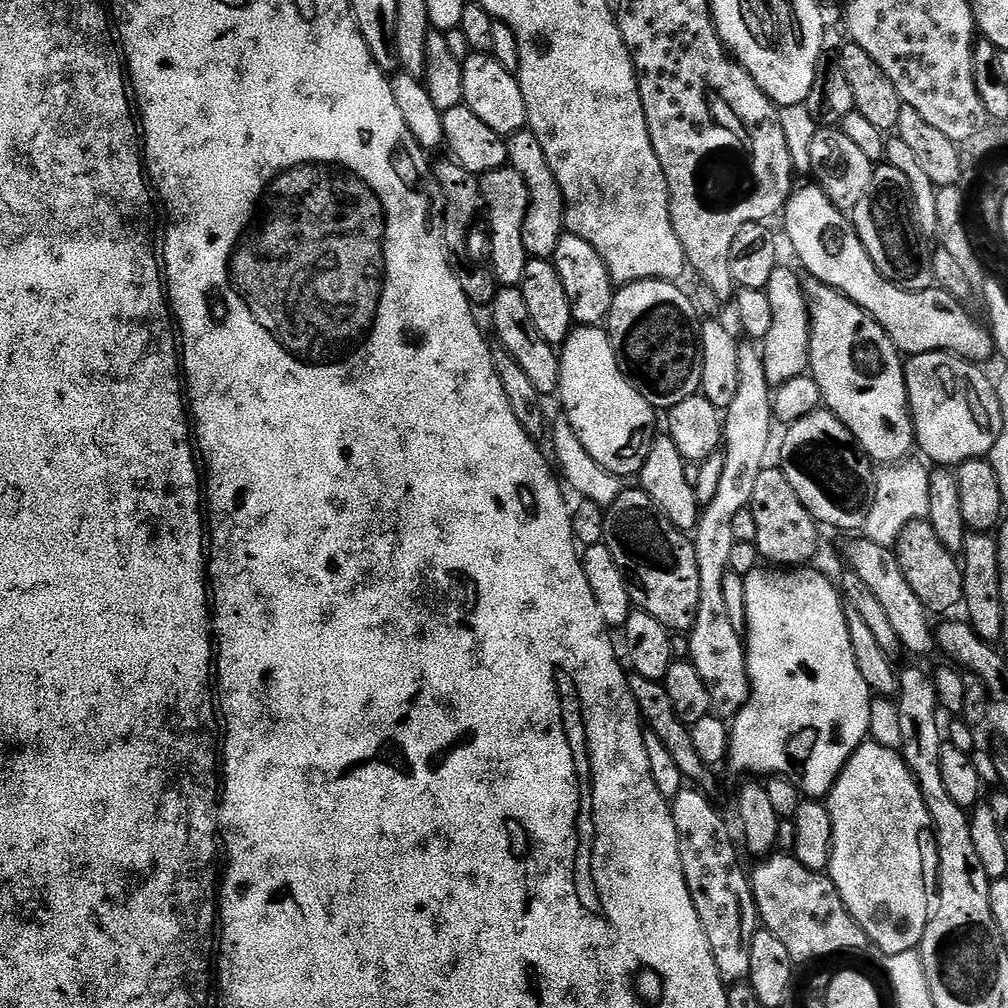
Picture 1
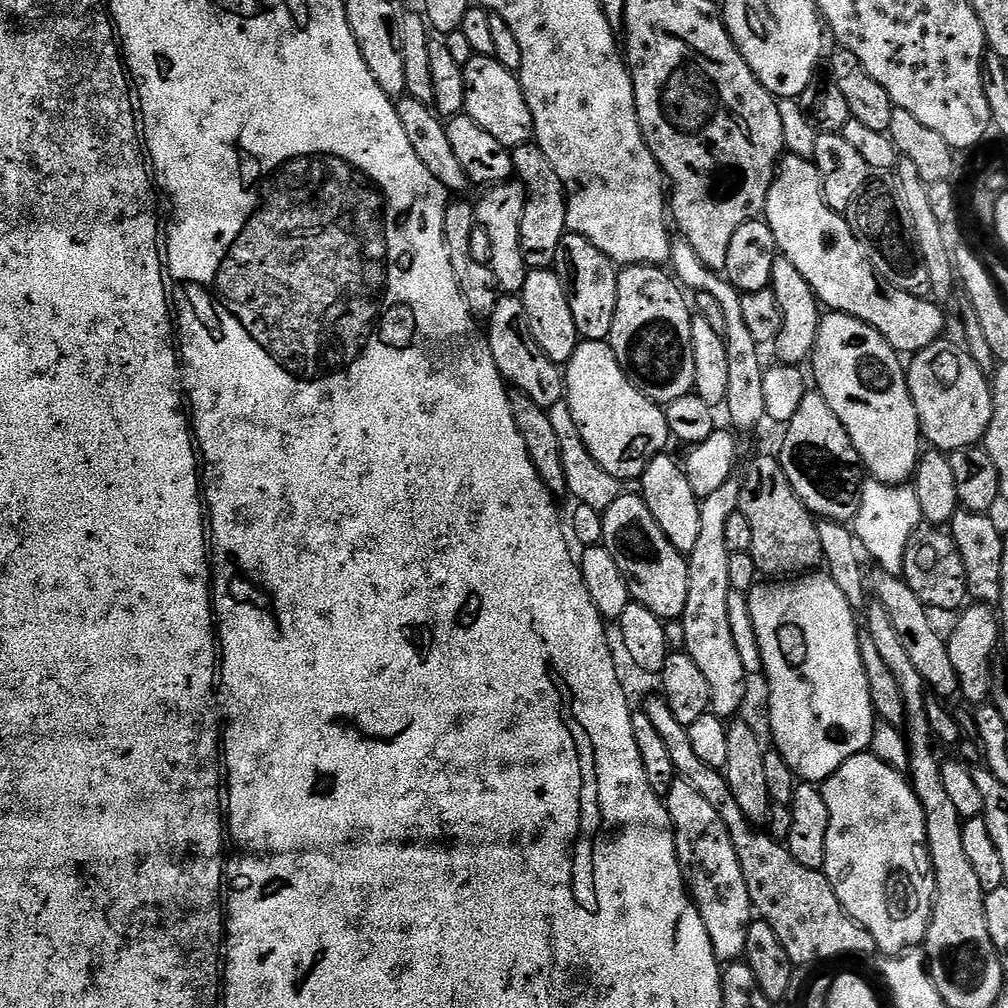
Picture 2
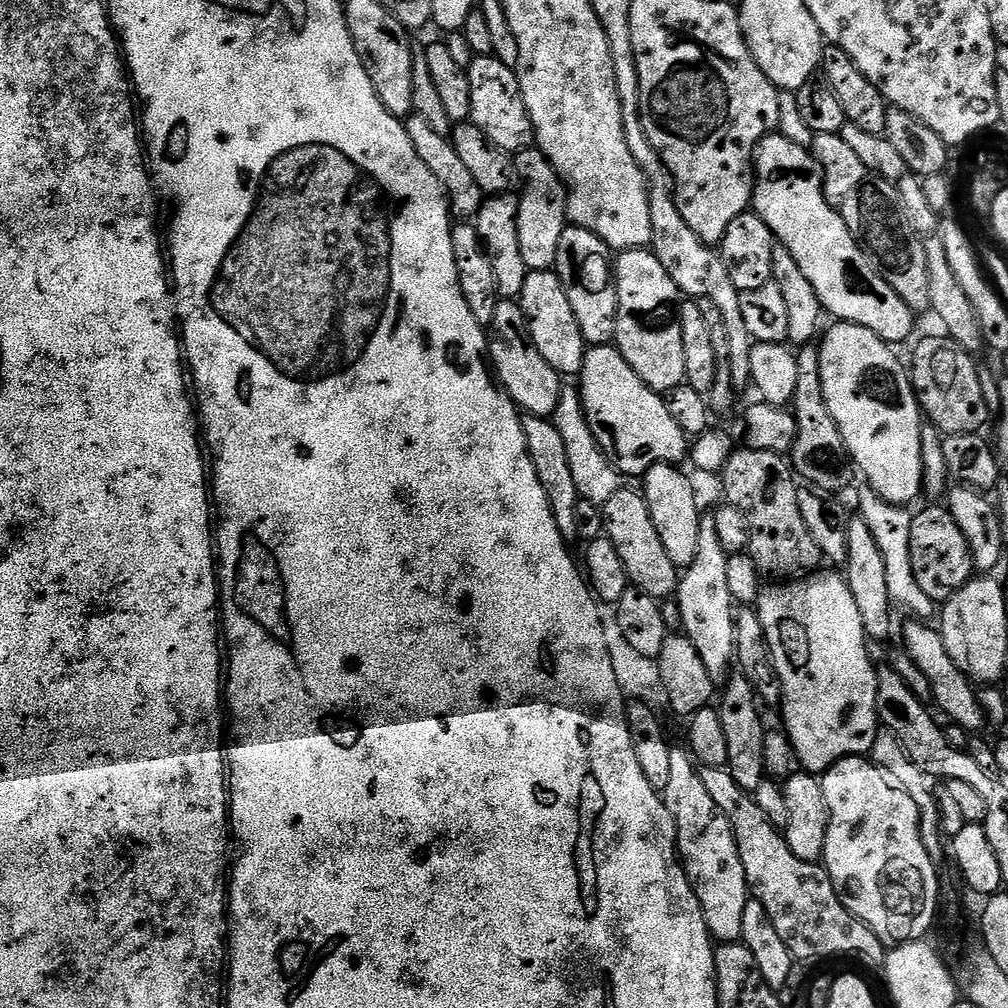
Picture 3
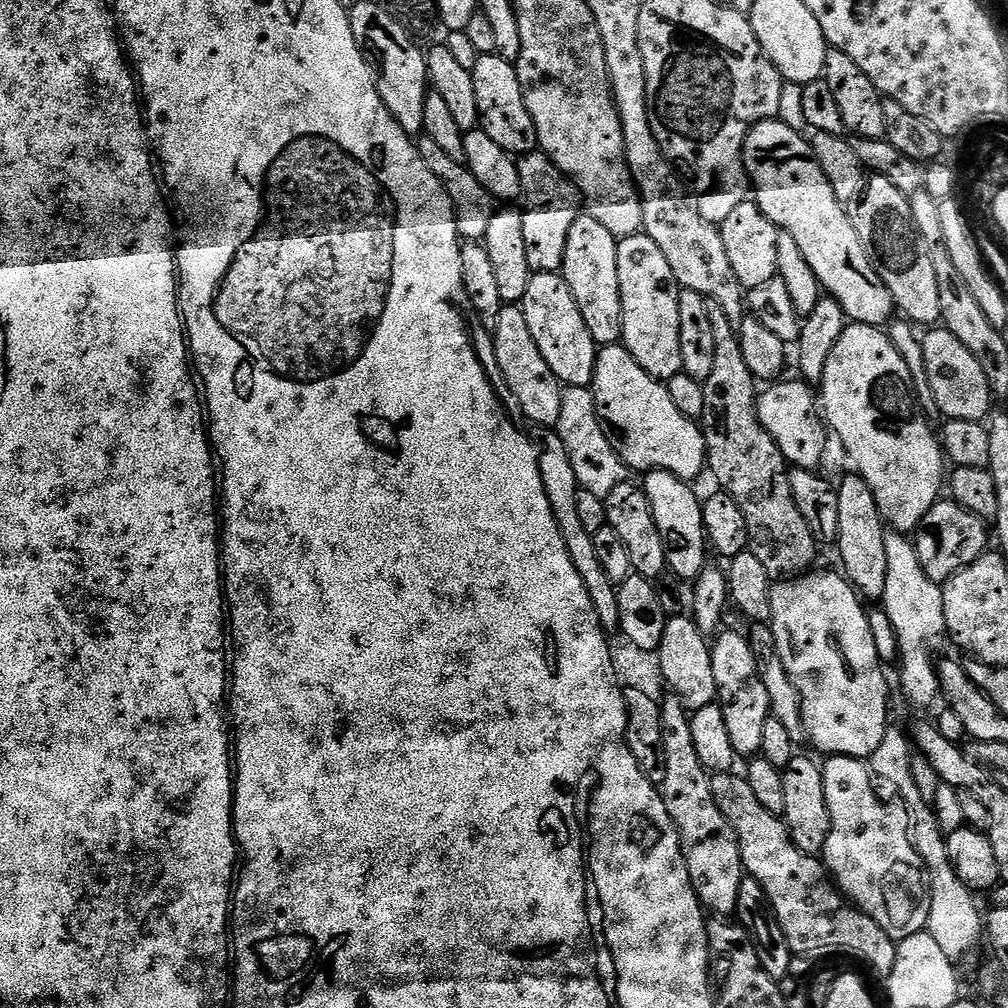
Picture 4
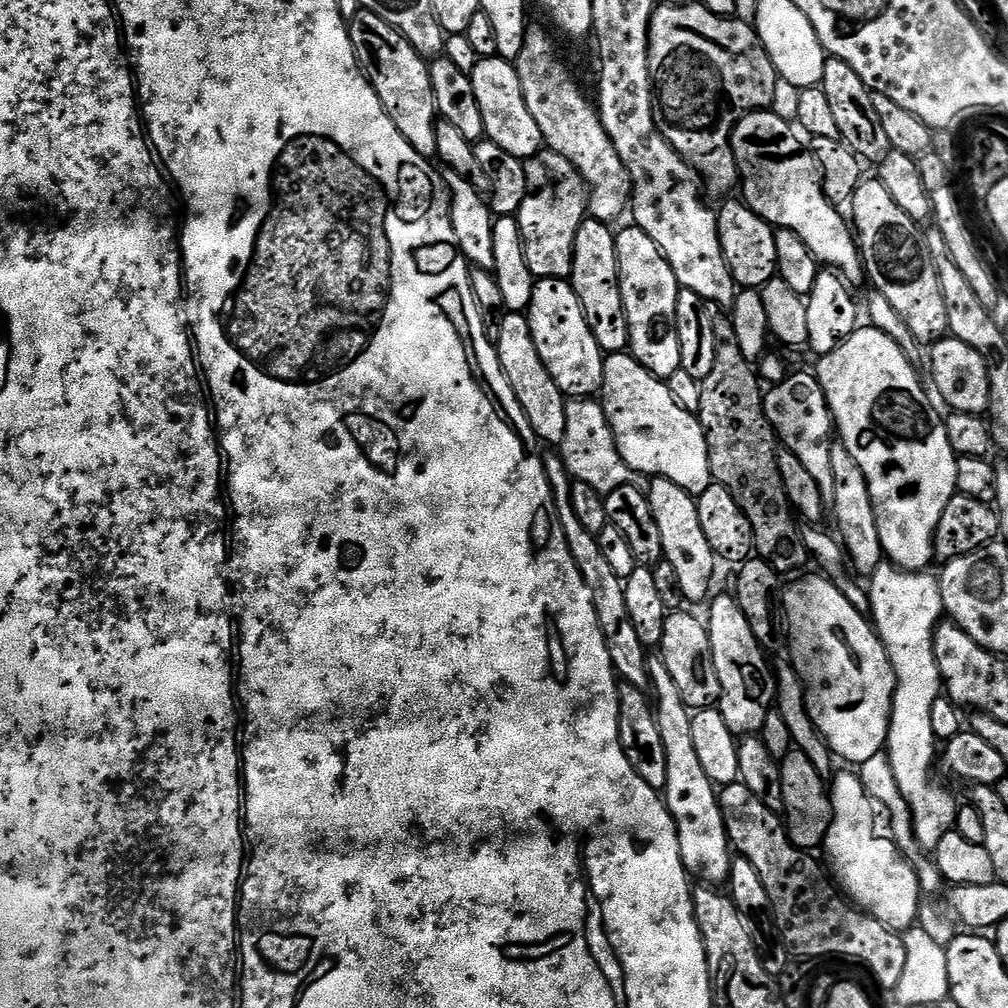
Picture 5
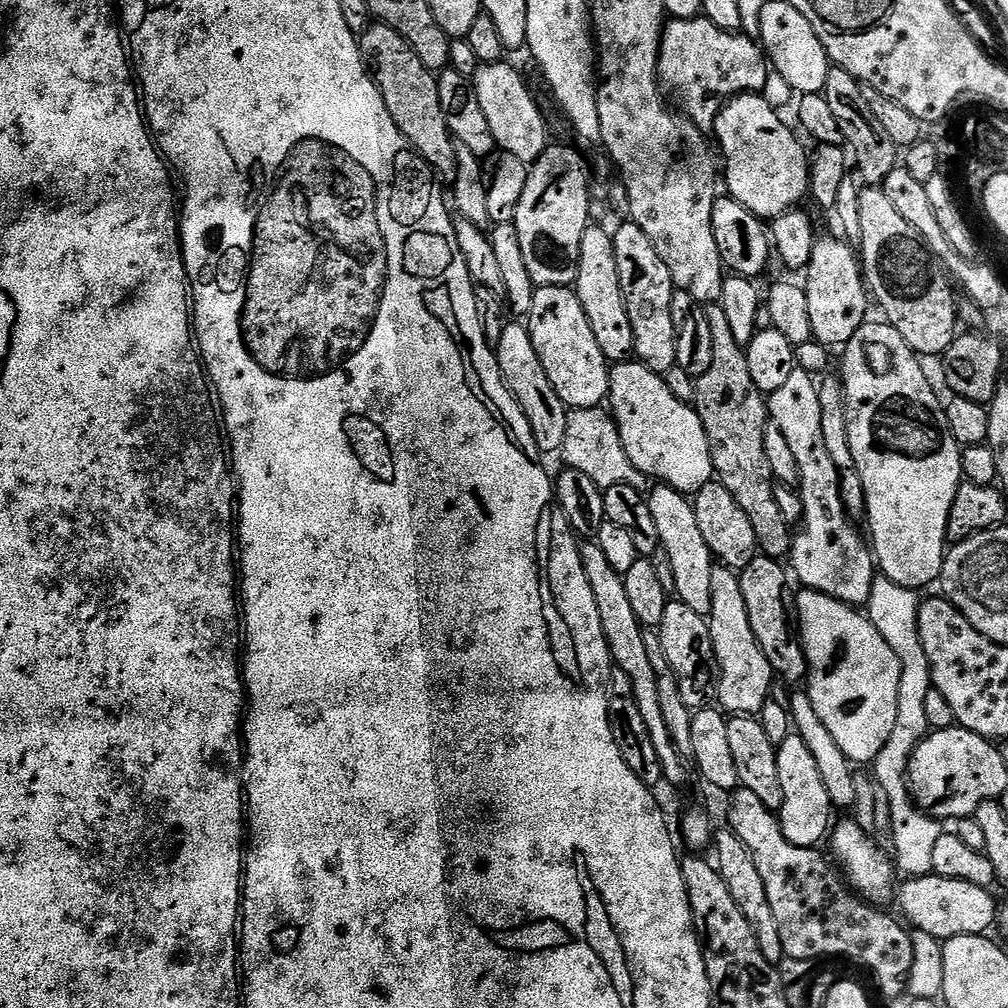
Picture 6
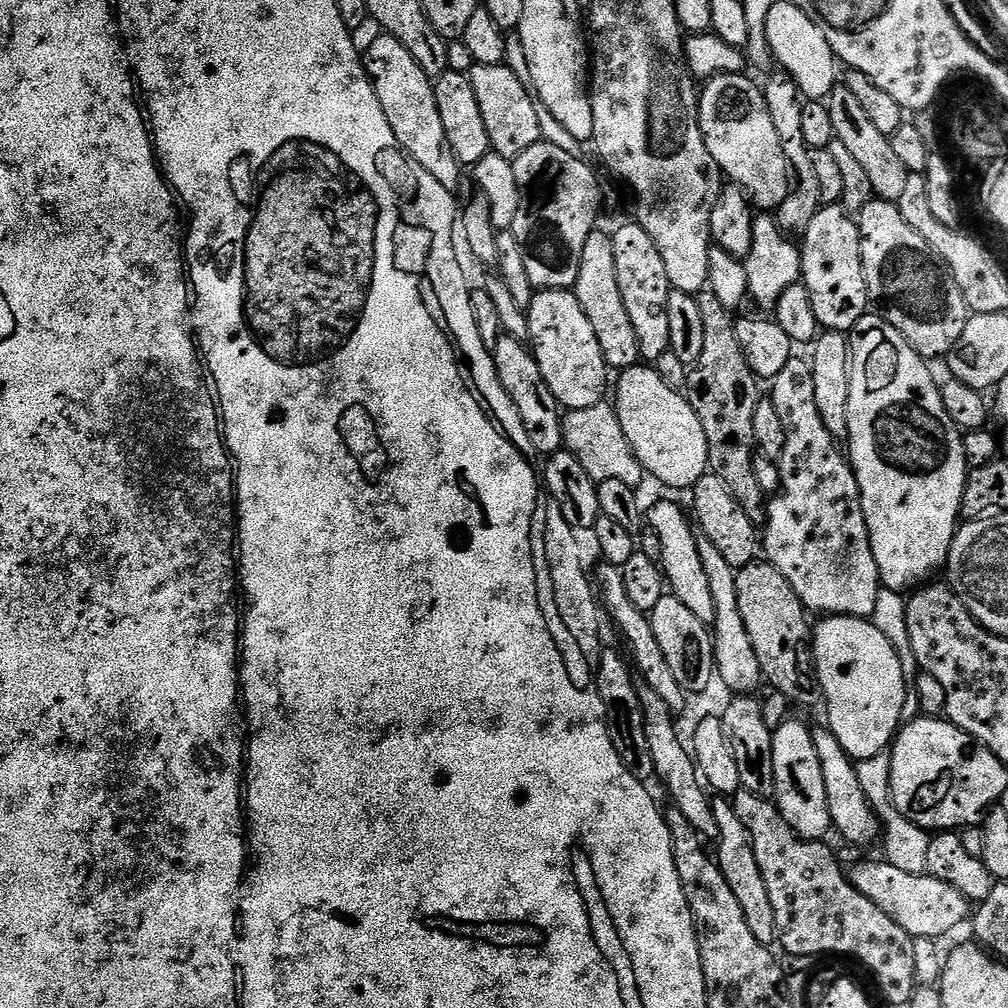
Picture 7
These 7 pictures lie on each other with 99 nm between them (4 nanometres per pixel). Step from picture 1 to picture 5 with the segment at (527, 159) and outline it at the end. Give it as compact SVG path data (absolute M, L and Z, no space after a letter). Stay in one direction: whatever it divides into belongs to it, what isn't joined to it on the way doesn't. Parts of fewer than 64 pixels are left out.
M540 151L528 159L524 169L528 193L526 202L522 202L520 207L518 219L524 239L526 266L530 266L533 276L539 279L568 280L572 274L574 238L588 212L588 185L578 170L574 170L574 166L557 152Z

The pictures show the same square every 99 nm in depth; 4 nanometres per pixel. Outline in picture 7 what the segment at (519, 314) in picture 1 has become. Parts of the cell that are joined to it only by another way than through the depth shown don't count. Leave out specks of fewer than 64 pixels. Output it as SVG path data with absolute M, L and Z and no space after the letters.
M501 334L491 345L490 351L494 366L498 370L498 378L506 390L506 394L510 394L510 402L514 402L514 406L522 418L522 426L526 426L526 438L530 438L532 452L536 454L541 452L541 457L547 458L553 452L561 451L564 448L564 416L562 415L562 409L560 403L554 398L554 394L550 394L550 386L546 386L546 378L542 378L542 370L538 370L538 362L532 357L531 347L525 341L507 334Z

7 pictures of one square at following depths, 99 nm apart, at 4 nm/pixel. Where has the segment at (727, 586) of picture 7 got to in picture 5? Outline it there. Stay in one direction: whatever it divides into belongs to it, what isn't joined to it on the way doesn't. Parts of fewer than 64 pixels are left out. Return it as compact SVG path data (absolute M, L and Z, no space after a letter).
M735 595L711 597L707 605L706 623L710 634L710 646L714 654L714 670L718 670L718 682L722 682L719 710L726 718L726 726L738 738L759 734L766 722L766 714L776 704L776 678L761 648L742 606L738 606Z

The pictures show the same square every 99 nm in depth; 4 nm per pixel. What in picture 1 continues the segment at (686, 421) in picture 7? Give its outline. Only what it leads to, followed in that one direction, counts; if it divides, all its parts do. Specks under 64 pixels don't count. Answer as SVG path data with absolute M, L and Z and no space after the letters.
M583 326L573 327L568 339L564 341L558 352L560 358L560 386L558 389L558 397L564 403L563 415L568 421L568 425L574 430L574 434L578 434L578 442L582 442L582 446L586 446L586 454L590 454L590 458L594 458L594 462L598 462L607 472L612 472L616 476L625 478L635 477L640 471L640 467L646 462L646 458L652 449L652 441L657 439L658 431L656 432L656 416L657 409L650 406L650 402L646 402L646 398L642 398L642 394L638 394L638 390L634 390L634 386L629 380L624 379L622 370L618 366L618 358L614 354L614 346L612 339L608 337L607 331L603 327L585 328Z

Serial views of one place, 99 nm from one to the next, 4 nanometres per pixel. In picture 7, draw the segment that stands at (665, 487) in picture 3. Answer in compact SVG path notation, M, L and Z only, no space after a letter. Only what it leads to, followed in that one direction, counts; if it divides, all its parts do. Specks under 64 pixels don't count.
M660 500L653 506L652 513L647 513L646 520L651 531L658 534L658 542L662 546L659 563L664 569L667 591L676 596L678 602L683 602L702 623L712 626L716 622L714 594L710 594L710 582L706 578L706 569L702 567L702 558L698 558L697 533L693 521L685 512L672 500Z

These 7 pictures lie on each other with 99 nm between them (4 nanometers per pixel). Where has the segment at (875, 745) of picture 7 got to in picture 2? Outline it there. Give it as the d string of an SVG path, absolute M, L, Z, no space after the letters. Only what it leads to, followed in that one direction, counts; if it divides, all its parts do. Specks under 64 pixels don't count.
M805 574L779 582L757 582L747 597L764 663L762 676L768 679L768 724L772 727L775 751L786 758L786 766L790 766L801 781L823 785L851 756L871 749L878 721L870 702L866 670L862 666L861 633L856 632L857 613L850 602L846 602L846 594L838 590L827 574Z

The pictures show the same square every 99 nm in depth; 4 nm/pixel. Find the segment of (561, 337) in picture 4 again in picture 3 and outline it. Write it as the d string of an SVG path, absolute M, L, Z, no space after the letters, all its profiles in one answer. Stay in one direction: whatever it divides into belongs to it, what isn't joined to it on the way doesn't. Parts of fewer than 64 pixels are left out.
M555 271L529 272L518 303L526 314L526 322L530 326L534 346L538 346L538 354L542 354L542 358L546 358L546 362L550 362L550 366L561 377L579 377L584 365L586 345L578 326L578 318L574 318L574 310L570 310L570 298L566 298L566 290Z

